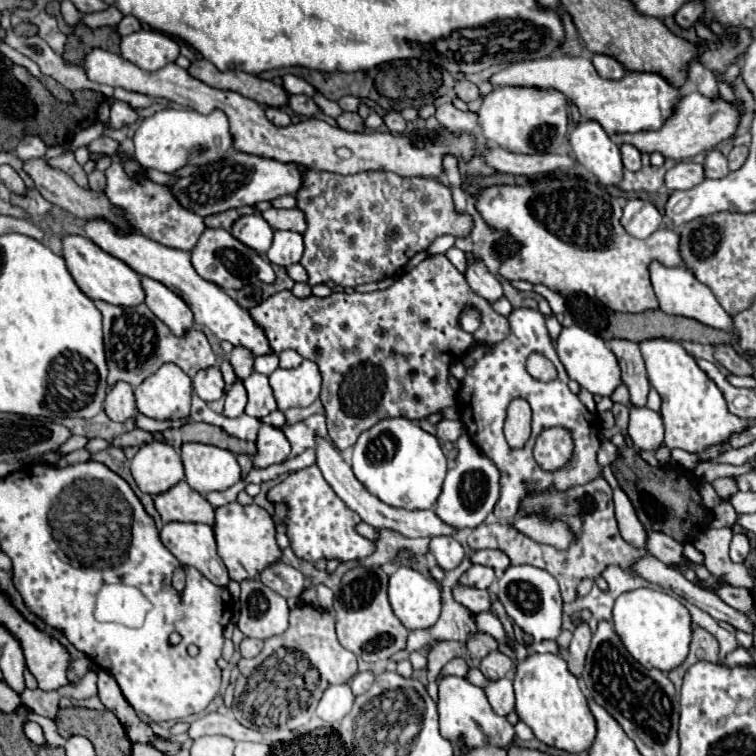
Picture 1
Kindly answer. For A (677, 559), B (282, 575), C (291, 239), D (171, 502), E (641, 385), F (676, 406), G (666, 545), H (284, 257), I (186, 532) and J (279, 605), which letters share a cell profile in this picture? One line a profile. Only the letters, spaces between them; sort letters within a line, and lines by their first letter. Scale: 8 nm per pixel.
A G
B
C H
D
E
F
I
J

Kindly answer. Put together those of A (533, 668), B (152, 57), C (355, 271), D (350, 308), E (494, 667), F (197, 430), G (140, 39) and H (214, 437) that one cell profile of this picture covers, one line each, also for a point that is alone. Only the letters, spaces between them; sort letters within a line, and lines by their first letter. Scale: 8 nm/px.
A
B G
C
D
E
F H

